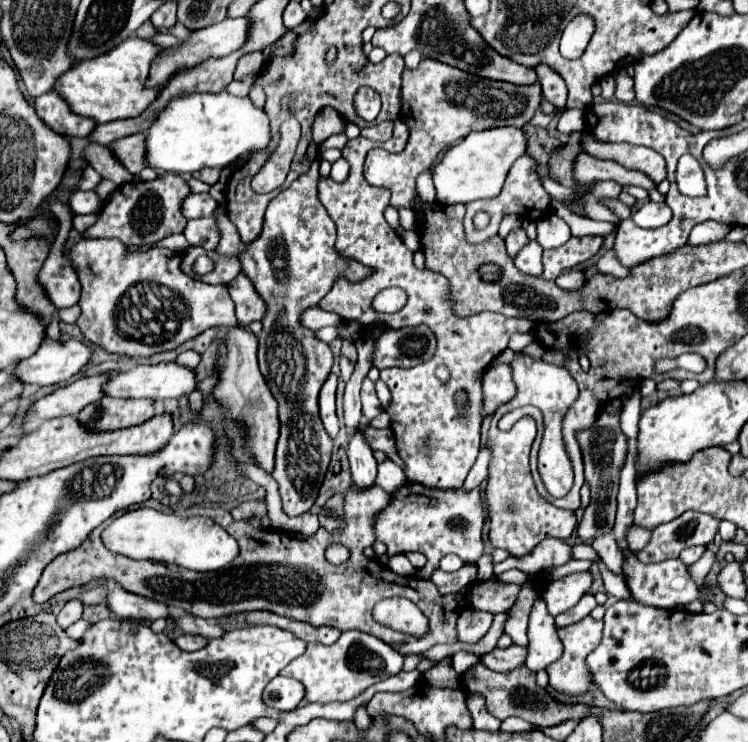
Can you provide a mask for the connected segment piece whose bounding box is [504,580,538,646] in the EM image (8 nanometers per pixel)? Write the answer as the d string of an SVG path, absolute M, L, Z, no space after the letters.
M528 580L522 586L522 594L518 594L518 602L508 610L508 622L506 622L506 634L512 638L514 644L518 646L528 646L528 638L526 638L526 626L528 626L528 614L530 608L534 604L534 600L538 598L538 590L532 584L532 580Z

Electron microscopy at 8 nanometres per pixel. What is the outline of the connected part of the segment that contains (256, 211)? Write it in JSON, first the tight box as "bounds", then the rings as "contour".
{"bounds":[228,154,280,242],"contour":[[[256,154],[242,170],[236,170],[228,182],[228,214],[238,228],[242,242],[252,242],[260,234],[266,206],[276,194],[280,194],[280,188],[270,194],[258,194],[250,188],[250,180],[264,164],[266,154]]]}

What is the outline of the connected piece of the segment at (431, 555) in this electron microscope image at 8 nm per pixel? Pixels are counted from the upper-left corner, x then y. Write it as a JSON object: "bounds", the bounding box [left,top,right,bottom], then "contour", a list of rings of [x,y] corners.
{"bounds":[374,482,486,578],"contour":[[[406,482],[404,486],[390,492],[390,504],[376,514],[374,536],[378,542],[384,542],[388,554],[382,556],[386,564],[388,556],[402,554],[408,550],[422,552],[428,558],[424,568],[424,578],[430,578],[432,570],[438,568],[438,562],[446,554],[460,556],[466,564],[474,564],[484,554],[482,528],[486,522],[486,510],[482,502],[480,488],[432,488],[418,482]]]}

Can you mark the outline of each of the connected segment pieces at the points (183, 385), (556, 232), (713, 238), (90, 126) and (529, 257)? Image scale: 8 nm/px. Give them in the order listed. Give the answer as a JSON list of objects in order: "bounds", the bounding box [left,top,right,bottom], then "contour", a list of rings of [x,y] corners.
[{"bounds":[106,362,196,400],"contour":[[[160,362],[160,364],[140,364],[132,368],[130,372],[116,374],[106,384],[106,394],[114,398],[154,398],[154,400],[166,400],[166,398],[180,398],[188,396],[196,390],[196,372],[184,364],[178,362]]]},{"bounds":[536,214,570,248],"contour":[[[548,214],[546,218],[540,218],[536,222],[536,226],[538,226],[536,242],[542,248],[558,248],[570,238],[568,224],[564,220],[560,220],[558,216],[554,216],[554,214]]]},{"bounds":[688,222,732,246],"contour":[[[702,222],[698,224],[692,234],[688,236],[688,244],[690,246],[700,246],[700,244],[708,244],[708,242],[718,242],[722,240],[732,228],[724,226],[724,224],[716,224],[716,222]]]},{"bounds":[34,90,98,138],"contour":[[[54,90],[40,96],[36,100],[34,108],[36,108],[36,114],[40,116],[40,120],[58,134],[66,134],[66,136],[74,136],[74,138],[88,138],[94,132],[94,128],[98,126],[96,120],[74,114],[70,110],[68,102]]]},{"bounds":[514,242,544,276],"contour":[[[530,242],[524,246],[524,250],[514,258],[514,264],[520,272],[528,276],[542,276],[544,266],[542,266],[542,248],[536,242]]]}]

